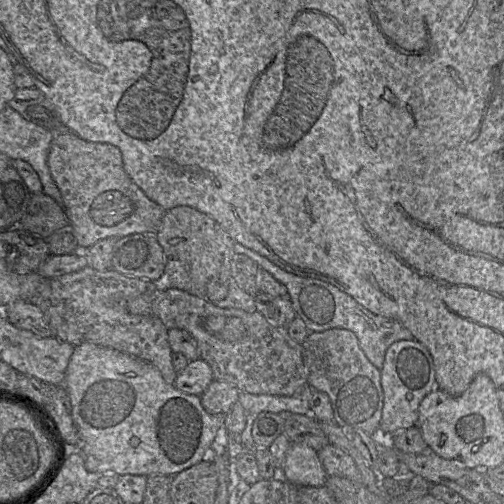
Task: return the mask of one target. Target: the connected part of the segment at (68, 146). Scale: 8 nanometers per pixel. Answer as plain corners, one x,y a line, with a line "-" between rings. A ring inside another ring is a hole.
65,128
52,132
54,139
47,162
64,201
69,228
81,252
87,252
96,242
108,237
159,231
166,211
131,180
124,170
118,147
84,140

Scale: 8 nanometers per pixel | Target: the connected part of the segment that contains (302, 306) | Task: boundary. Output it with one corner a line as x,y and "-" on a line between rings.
238,242
234,243
234,251
252,259
259,267
268,271
276,280
286,286
288,298
292,302
296,316
303,320
309,332
323,332
332,328
352,331
367,359
379,370
383,367
385,353
391,344
400,340
414,340
412,333
400,322
371,313
350,295
330,283
288,272

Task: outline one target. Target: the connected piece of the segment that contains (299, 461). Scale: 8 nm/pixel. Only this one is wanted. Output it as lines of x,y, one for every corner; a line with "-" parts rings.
291,443
282,469
287,481
299,486
320,487
327,479
317,451
301,443

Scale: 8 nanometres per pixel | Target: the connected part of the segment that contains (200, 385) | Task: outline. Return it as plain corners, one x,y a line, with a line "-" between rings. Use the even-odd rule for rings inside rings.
200,358
190,361
185,369
177,374
174,386
184,393
200,396
213,381
211,367

